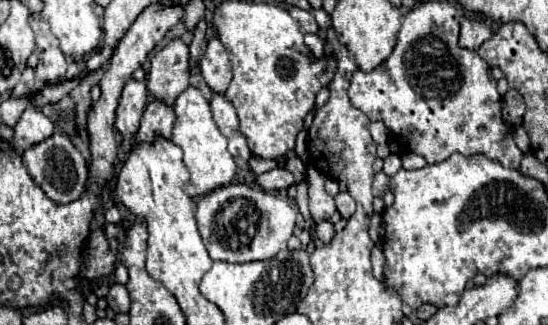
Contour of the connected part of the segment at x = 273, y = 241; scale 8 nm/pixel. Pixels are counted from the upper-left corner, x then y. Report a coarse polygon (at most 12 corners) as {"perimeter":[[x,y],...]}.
{"perimeter":[[248,184],[200,198],[212,260],[242,264],[284,250],[286,198]]}

